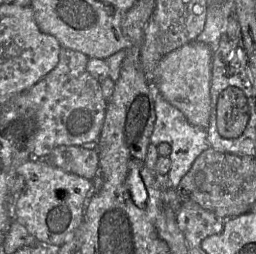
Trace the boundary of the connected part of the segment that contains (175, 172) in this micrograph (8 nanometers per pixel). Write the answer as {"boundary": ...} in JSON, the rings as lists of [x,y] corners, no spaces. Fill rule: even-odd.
{"boundary":[[[157,91],[155,98],[156,119],[154,129],[150,138],[150,143],[158,146],[166,142],[172,147],[169,155],[171,167],[167,174],[166,184],[177,189],[183,176],[190,170],[195,159],[205,149],[210,147],[207,130],[192,125],[185,115],[175,106],[166,101]]]}

